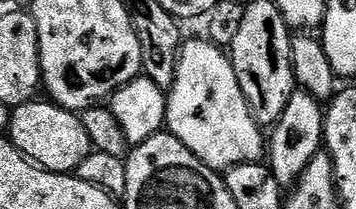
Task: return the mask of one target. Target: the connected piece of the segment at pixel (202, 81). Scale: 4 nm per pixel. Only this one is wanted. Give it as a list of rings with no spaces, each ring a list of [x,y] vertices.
[[[206,37],[190,39],[179,48],[177,73],[167,96],[166,130],[176,135],[195,156],[214,171],[225,173],[233,165],[260,162],[265,155],[265,131],[255,120],[251,106],[247,104],[247,98],[231,64],[230,54]]]

